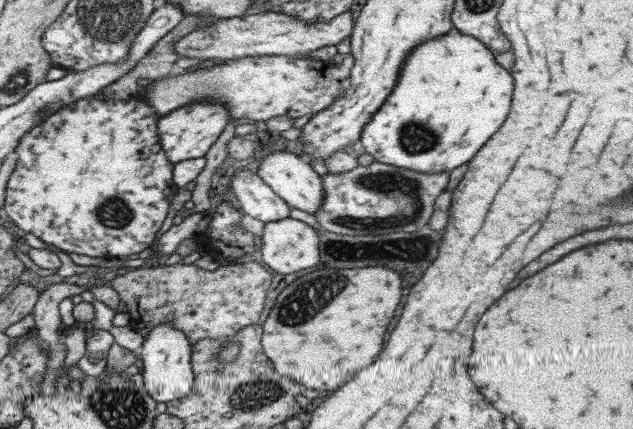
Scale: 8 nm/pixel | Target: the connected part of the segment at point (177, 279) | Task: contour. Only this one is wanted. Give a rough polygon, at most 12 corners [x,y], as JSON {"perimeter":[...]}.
{"perimeter":[[255,262],[117,275],[129,325],[193,347],[257,323],[272,278]]}

